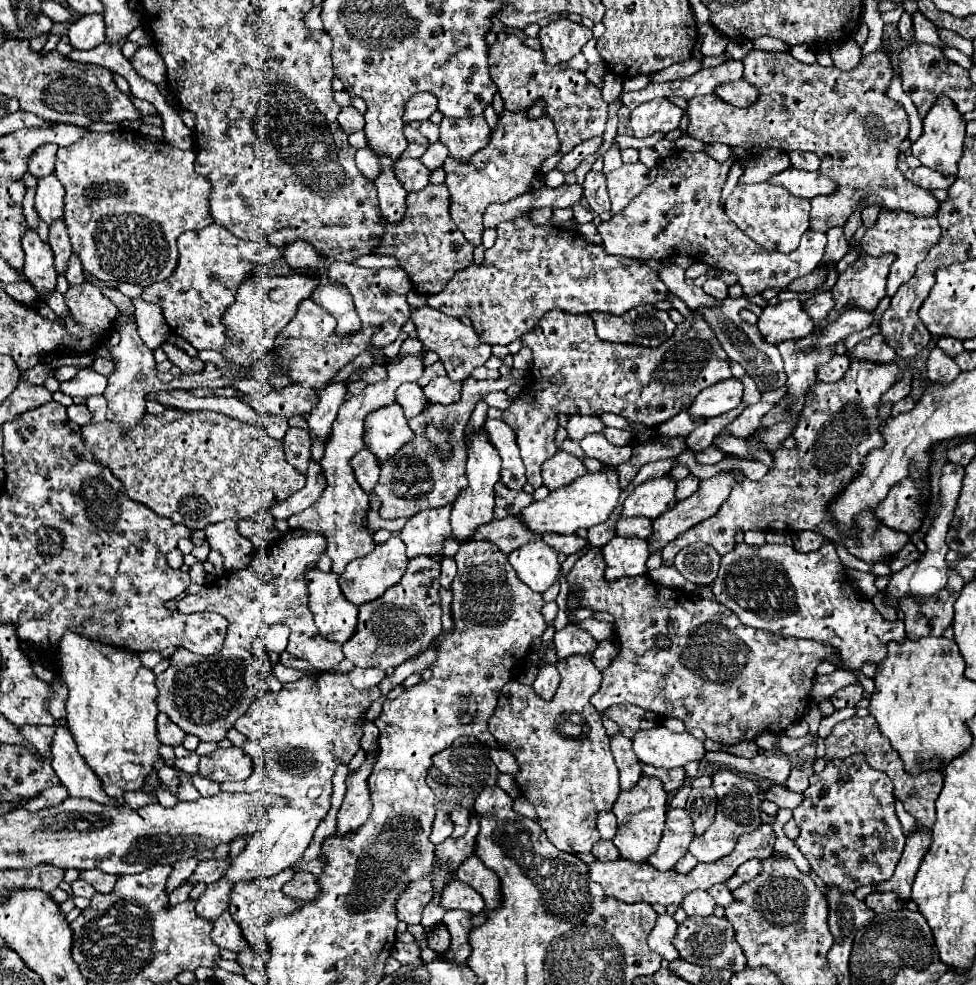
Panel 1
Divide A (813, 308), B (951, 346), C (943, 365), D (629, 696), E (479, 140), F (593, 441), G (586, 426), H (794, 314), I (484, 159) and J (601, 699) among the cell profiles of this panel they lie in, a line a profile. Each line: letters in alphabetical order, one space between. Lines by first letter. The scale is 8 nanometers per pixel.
A
B
C
D J
E
F
G
H
I

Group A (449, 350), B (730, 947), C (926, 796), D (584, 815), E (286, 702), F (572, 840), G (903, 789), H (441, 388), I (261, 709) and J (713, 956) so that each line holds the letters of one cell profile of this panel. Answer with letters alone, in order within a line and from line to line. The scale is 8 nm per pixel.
A
B J
C G
D F
E I
H

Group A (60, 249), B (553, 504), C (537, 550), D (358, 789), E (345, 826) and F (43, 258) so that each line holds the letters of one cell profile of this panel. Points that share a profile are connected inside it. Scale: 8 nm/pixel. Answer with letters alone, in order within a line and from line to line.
A
B
C
D E
F

